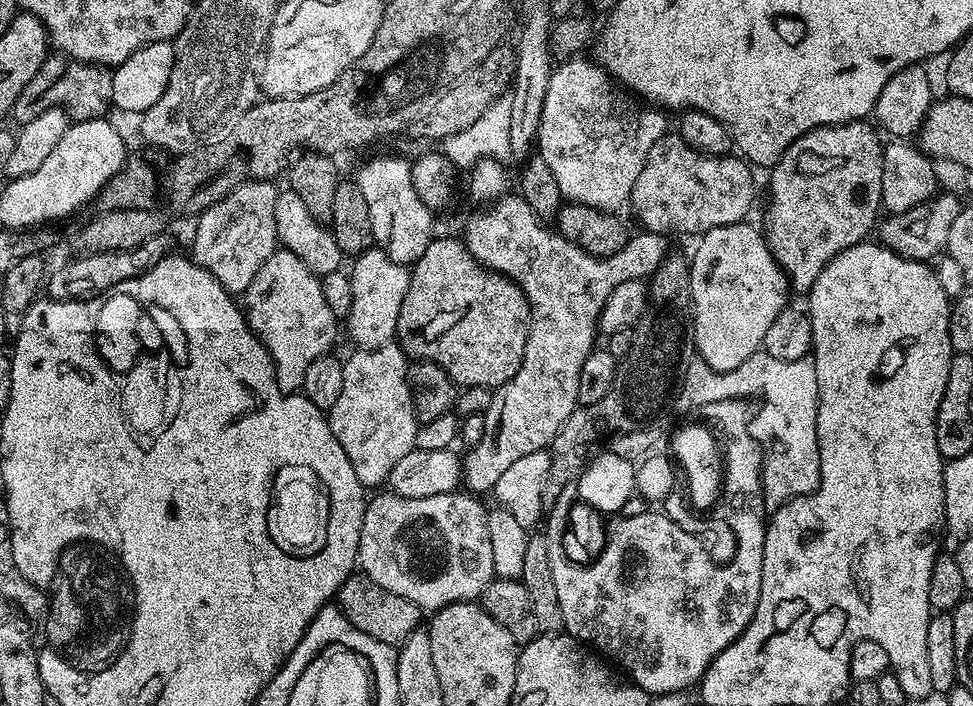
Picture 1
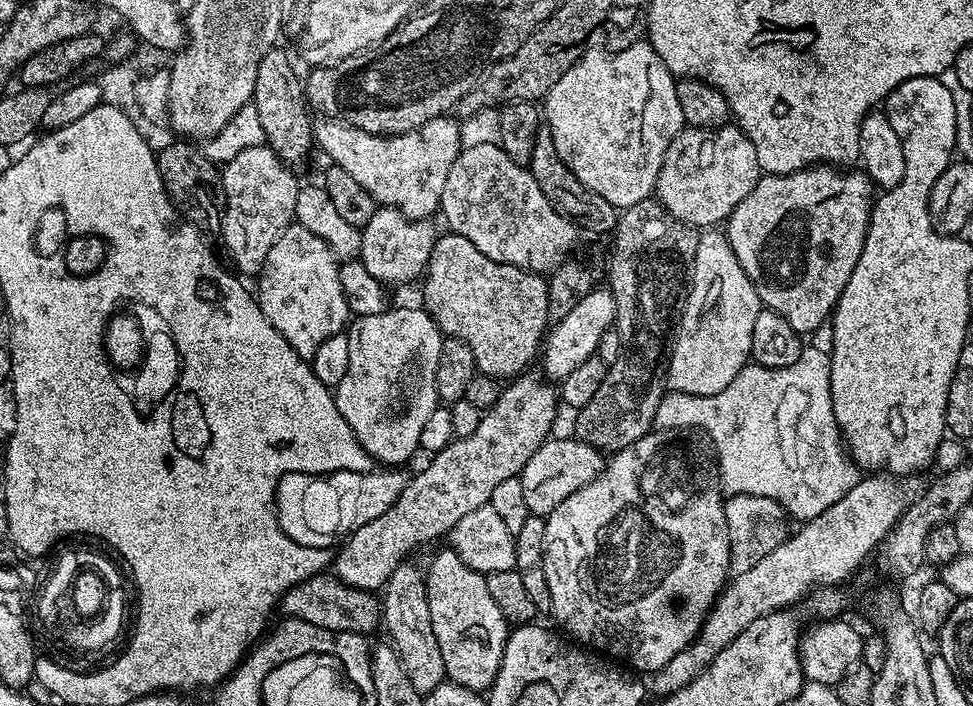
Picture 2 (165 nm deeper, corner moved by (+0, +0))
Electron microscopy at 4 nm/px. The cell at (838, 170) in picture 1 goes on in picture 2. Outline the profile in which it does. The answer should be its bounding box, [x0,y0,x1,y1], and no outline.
[726,166,874,334]

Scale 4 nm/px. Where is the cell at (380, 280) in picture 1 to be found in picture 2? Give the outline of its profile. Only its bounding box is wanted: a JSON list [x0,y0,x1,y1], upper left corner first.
[360,207,438,286]

